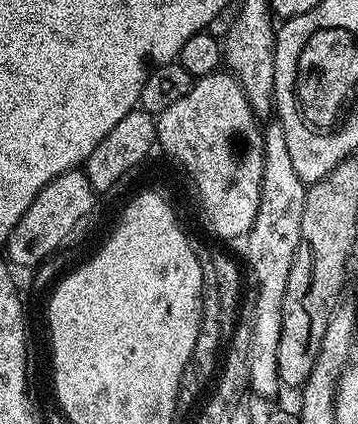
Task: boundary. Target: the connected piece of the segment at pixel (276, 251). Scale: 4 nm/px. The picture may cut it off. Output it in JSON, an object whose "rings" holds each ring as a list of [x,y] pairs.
{"rings":[[[272,123],[272,125],[266,125],[264,129],[263,137],[265,139],[264,147],[264,179],[262,180],[262,186],[260,187],[260,207],[256,211],[256,219],[252,223],[249,233],[244,238],[244,244],[246,244],[246,261],[250,264],[250,269],[254,272],[254,281],[258,284],[258,294],[254,297],[254,322],[249,322],[250,329],[250,342],[248,343],[248,369],[250,371],[250,388],[256,394],[259,393],[262,397],[274,397],[278,393],[278,389],[283,388],[282,380],[278,372],[280,371],[280,363],[276,361],[276,355],[280,348],[280,331],[282,330],[282,308],[284,307],[284,291],[288,287],[288,271],[292,271],[294,266],[294,256],[298,250],[299,245],[302,244],[302,236],[300,235],[300,223],[304,219],[304,203],[306,202],[307,184],[300,179],[300,175],[296,175],[296,167],[292,164],[291,153],[288,152],[288,139],[284,137],[284,127],[279,123]]]}

